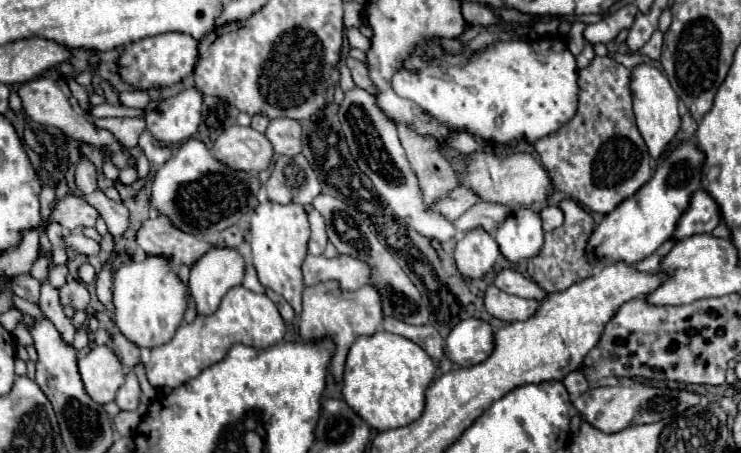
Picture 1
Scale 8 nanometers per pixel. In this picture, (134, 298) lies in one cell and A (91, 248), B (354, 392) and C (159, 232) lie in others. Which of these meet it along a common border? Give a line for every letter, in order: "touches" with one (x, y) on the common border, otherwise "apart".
A: apart
B: apart
C: touches (164, 255)

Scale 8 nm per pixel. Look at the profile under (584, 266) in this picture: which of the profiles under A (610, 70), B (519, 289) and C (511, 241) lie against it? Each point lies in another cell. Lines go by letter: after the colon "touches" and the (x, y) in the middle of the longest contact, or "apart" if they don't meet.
A: touches (582, 205)
B: touches (539, 285)
C: touches (541, 249)

